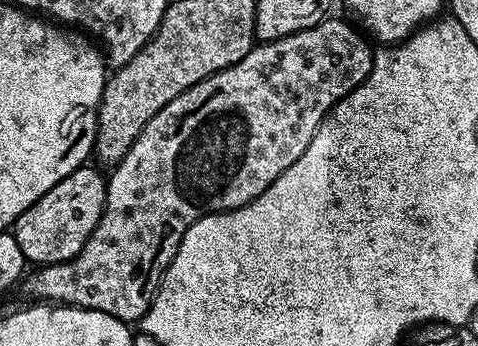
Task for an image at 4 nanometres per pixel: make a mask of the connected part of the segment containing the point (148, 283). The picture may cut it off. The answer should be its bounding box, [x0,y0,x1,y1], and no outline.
[19,16,375,323]

